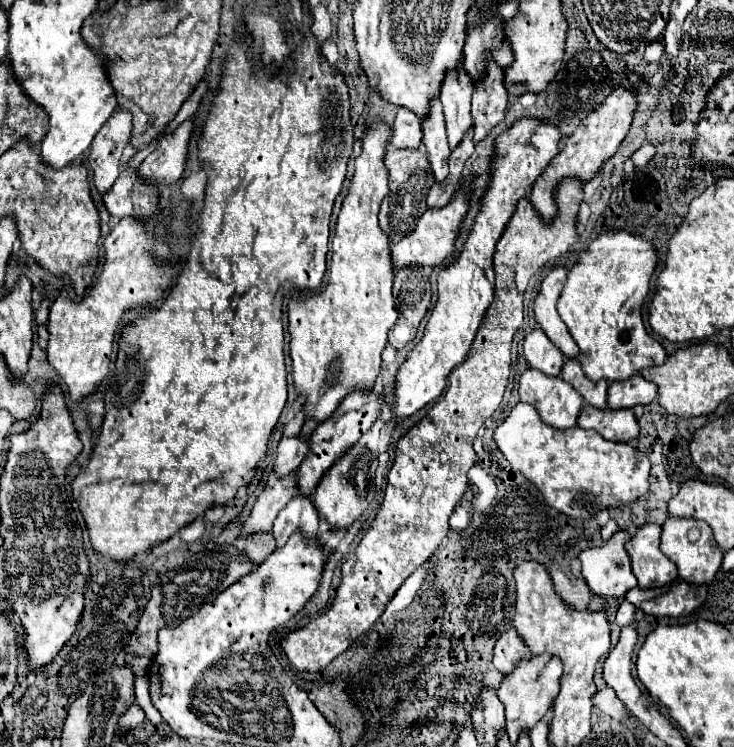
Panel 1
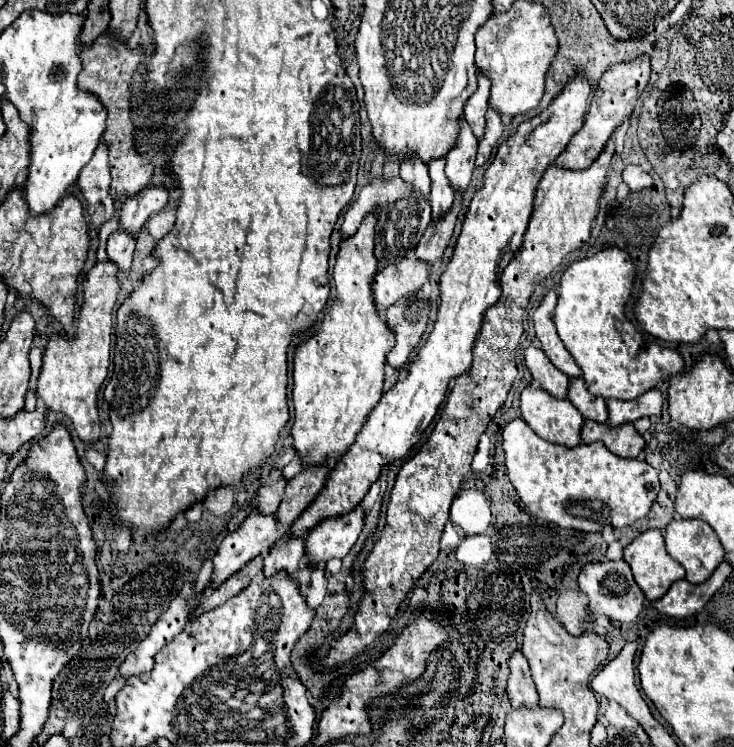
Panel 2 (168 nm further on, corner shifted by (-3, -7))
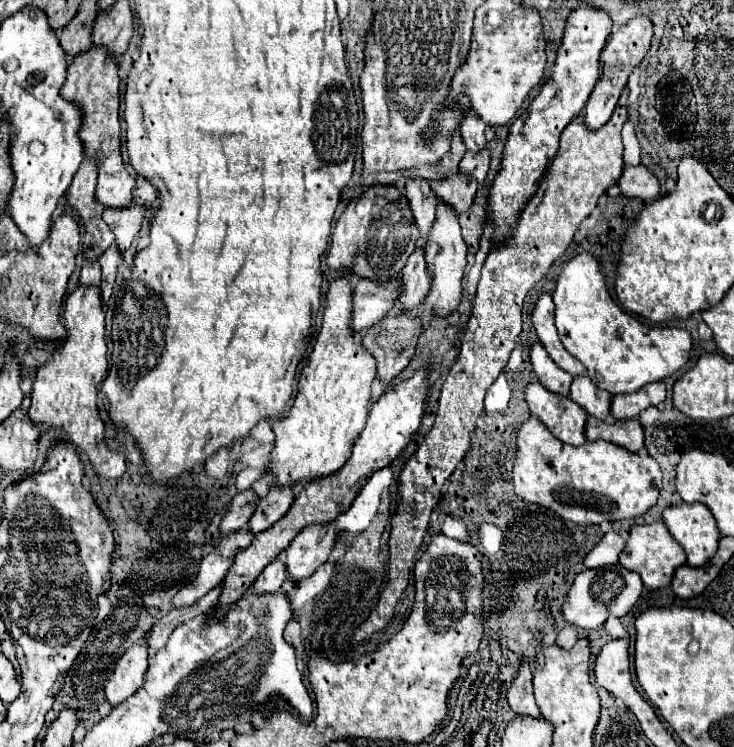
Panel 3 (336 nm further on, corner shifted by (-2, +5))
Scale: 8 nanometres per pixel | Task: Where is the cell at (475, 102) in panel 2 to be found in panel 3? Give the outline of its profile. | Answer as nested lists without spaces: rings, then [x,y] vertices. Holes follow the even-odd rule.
[[[473,110],[461,120],[461,136],[467,144],[467,150],[479,152],[485,148],[485,144],[487,144],[485,128],[487,128],[487,124]]]

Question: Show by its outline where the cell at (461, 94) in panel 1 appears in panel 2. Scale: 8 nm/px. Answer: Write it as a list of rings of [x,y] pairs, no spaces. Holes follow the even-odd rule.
[[[462,120],[460,132],[458,132],[458,142],[448,152],[448,158],[446,158],[446,176],[450,180],[450,186],[458,192],[466,192],[470,186],[474,158],[476,158],[476,146],[478,146],[478,142],[476,142],[470,126]]]

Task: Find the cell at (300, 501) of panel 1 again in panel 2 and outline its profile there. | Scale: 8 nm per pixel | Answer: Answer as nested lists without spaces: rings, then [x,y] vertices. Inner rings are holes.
[[[288,534],[282,536],[270,554],[264,558],[264,576],[270,578],[278,572],[286,572],[288,576],[294,576],[304,558],[304,538],[290,538]]]

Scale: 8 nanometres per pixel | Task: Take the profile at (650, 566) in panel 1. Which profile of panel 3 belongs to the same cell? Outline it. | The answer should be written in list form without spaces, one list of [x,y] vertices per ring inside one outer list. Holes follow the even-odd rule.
[[[653,522],[653,524],[643,524],[643,526],[633,526],[629,530],[629,538],[627,538],[627,546],[619,556],[619,562],[623,564],[623,568],[633,570],[641,576],[645,588],[649,590],[657,590],[657,588],[665,588],[671,584],[673,572],[685,564],[685,552],[683,548],[673,540],[673,536],[669,534],[667,526],[663,522]]]

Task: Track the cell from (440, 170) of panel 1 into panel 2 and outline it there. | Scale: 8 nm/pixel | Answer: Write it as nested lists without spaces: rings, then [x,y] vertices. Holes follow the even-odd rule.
[[[444,158],[432,160],[428,164],[428,172],[432,178],[432,194],[430,194],[430,206],[432,206],[432,222],[440,220],[446,212],[452,210],[454,204],[454,192],[448,184],[448,178],[444,174]]]

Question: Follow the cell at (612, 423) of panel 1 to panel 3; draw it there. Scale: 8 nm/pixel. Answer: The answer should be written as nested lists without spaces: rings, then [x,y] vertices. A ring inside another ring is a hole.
[[[589,416],[585,434],[587,440],[603,438],[621,448],[627,448],[629,452],[639,452],[643,448],[643,426],[635,418],[603,422],[603,420],[595,420],[595,416]]]

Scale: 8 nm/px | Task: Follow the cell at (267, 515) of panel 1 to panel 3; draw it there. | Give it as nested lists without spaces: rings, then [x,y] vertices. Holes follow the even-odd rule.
[[[249,530],[231,532],[231,534],[221,536],[221,540],[213,548],[213,552],[209,552],[209,554],[203,556],[199,572],[197,572],[197,578],[191,584],[183,586],[175,594],[175,598],[173,598],[175,608],[183,608],[183,606],[195,604],[211,588],[215,588],[217,584],[221,584],[223,578],[225,578],[225,574],[227,574],[227,570],[231,568],[231,564],[235,560],[235,554],[241,552],[241,550],[245,550],[251,544],[253,536],[255,534],[249,532]]]

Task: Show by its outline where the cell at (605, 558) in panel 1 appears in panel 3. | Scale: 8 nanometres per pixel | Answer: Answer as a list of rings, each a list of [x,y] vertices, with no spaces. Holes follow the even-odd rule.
[[[621,564],[603,566],[603,568],[587,568],[575,576],[575,582],[569,590],[569,602],[563,606],[563,618],[565,622],[579,626],[579,628],[597,628],[601,626],[609,616],[625,616],[633,604],[639,600],[643,592],[641,576],[635,572],[623,568]]]

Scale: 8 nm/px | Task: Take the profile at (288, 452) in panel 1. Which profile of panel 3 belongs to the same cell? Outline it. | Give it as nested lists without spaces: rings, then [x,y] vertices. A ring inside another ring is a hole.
[[[251,488],[239,492],[239,494],[233,498],[227,516],[221,520],[221,534],[237,532],[237,530],[247,528],[253,512],[255,512],[255,508],[257,508],[257,504],[259,504],[259,498],[257,498],[257,494],[255,494]]]

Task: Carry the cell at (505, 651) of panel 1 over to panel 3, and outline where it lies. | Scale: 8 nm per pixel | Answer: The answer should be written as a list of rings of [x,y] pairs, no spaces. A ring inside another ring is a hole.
[[[521,658],[521,666],[519,672],[515,676],[515,680],[509,686],[507,692],[507,700],[513,712],[517,714],[529,714],[529,716],[541,716],[539,706],[533,698],[533,684],[531,684],[531,668],[527,658]]]

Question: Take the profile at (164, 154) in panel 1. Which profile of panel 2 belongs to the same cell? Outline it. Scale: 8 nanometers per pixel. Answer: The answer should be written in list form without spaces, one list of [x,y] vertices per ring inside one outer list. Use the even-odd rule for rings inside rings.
[[[144,188],[134,198],[128,198],[120,204],[120,230],[128,232],[130,236],[138,236],[146,220],[160,212],[168,202],[168,190],[166,188]]]

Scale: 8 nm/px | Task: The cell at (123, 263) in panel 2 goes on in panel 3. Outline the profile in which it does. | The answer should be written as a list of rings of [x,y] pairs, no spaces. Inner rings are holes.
[[[111,244],[111,248],[107,248],[99,262],[101,262],[101,270],[103,270],[103,276],[101,276],[101,296],[103,296],[103,302],[109,300],[111,292],[113,292],[113,286],[115,286],[115,278],[117,278],[117,266],[121,264],[123,260],[123,252],[119,252],[117,244]]]

